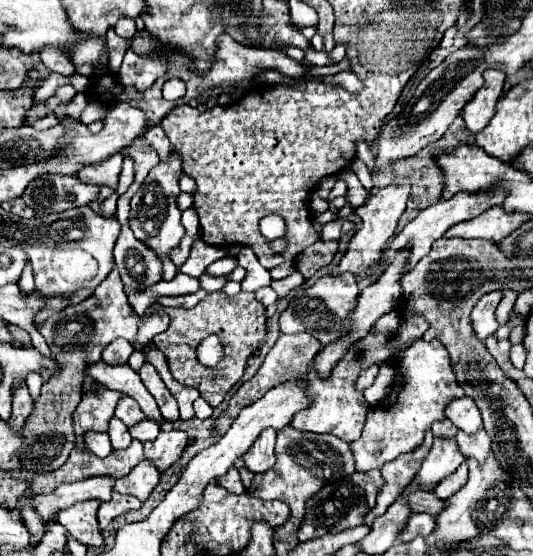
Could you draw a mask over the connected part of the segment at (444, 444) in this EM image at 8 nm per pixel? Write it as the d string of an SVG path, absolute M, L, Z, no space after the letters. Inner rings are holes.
M434 437L432 449L426 455L426 461L422 463L422 469L414 477L414 483L404 491L404 495L418 491L420 485L424 485L424 491L430 491L430 487L438 485L444 477L452 475L460 463L464 463L462 453L458 453L458 443L454 439Z

